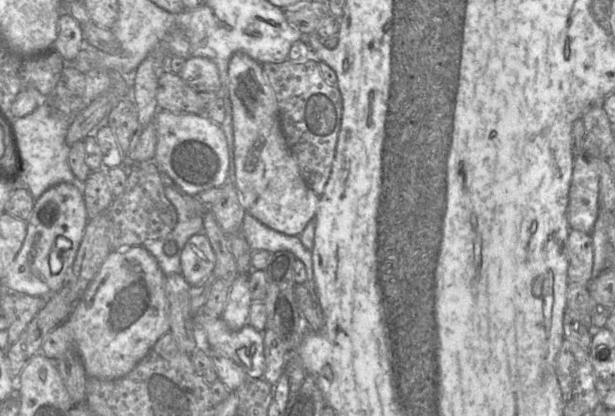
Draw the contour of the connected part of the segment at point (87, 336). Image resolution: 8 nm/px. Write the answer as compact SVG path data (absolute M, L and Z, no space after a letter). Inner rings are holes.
M143 246L111 251L68 318L46 336L40 352L56 361L67 351L75 349L82 360L87 377L114 380L126 376L156 341L169 333L165 278L156 259Z

